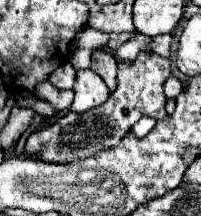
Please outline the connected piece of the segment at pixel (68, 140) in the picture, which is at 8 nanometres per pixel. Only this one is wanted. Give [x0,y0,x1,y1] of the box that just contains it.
[24,52,170,164]

